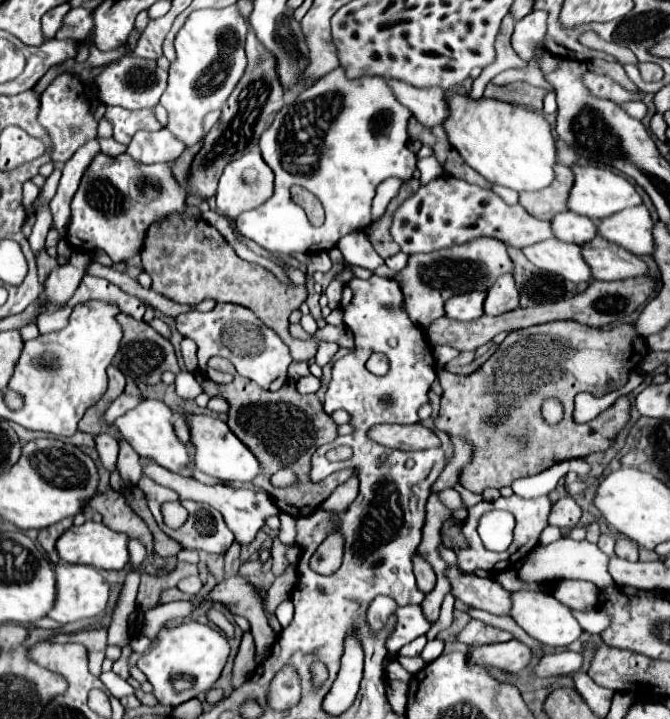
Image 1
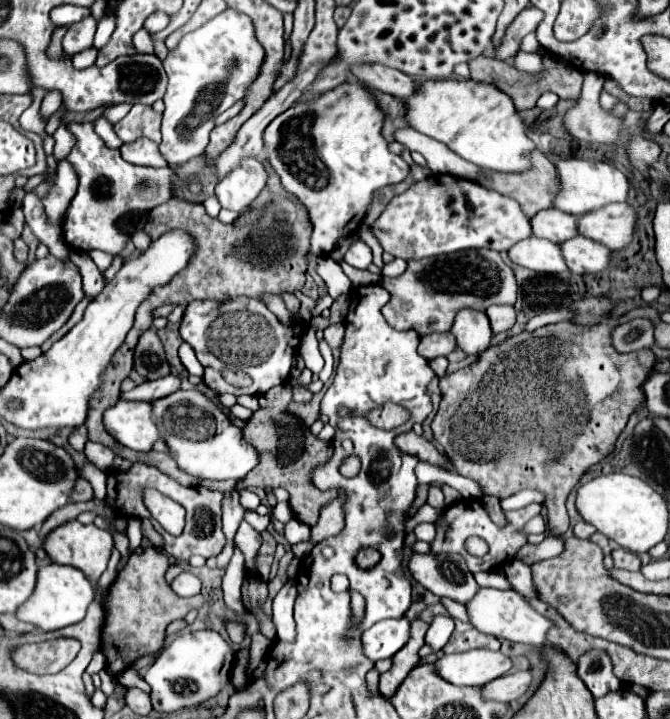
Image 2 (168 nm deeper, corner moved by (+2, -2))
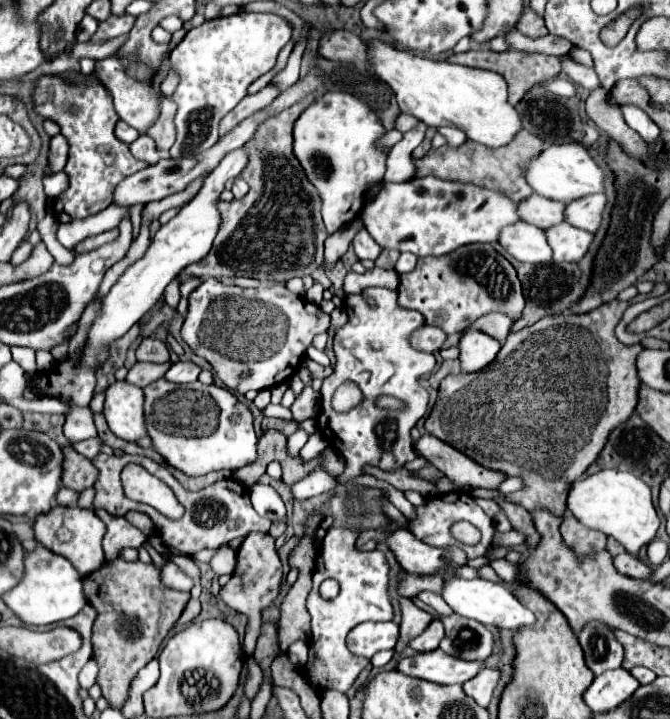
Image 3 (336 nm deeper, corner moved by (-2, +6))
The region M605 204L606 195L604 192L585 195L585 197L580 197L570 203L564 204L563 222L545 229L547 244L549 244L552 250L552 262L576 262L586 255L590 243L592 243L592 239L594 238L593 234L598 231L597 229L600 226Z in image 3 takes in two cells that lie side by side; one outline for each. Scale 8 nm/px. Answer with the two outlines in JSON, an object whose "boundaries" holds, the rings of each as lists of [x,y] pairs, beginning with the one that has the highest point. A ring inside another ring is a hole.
{"boundaries":[[[[604,192],[585,195],[585,197],[564,204],[564,220],[573,227],[594,234],[600,226],[605,204],[606,195]]],[[[563,222],[545,229],[547,244],[552,250],[552,262],[576,262],[588,252],[590,243],[594,238],[592,233],[573,227]]]]}

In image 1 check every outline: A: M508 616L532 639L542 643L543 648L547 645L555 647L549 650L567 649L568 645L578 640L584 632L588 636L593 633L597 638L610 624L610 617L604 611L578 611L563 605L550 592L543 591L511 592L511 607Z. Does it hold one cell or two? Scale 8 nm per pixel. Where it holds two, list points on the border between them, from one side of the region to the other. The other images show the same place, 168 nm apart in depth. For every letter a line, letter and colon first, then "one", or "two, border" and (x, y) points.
A: two, border (570, 608), (570, 612), (584, 631)

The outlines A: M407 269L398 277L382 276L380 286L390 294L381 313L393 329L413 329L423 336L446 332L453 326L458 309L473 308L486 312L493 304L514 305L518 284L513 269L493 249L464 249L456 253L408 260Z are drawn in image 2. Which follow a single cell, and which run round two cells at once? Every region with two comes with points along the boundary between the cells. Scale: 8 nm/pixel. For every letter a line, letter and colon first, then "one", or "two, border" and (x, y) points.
A: one

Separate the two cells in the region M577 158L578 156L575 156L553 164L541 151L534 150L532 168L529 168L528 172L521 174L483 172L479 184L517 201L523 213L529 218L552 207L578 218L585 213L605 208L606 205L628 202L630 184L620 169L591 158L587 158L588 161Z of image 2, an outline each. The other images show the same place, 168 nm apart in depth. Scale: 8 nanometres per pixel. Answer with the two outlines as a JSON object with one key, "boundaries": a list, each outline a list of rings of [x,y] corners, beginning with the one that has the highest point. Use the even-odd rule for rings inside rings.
{"boundaries":[[[[534,150],[532,153],[532,168],[521,174],[507,174],[499,172],[483,172],[479,184],[486,189],[498,191],[505,197],[511,197],[521,206],[521,210],[527,217],[533,218],[536,213],[554,207],[555,197],[560,192],[561,185],[557,174],[556,164],[553,164],[541,151]]],[[[578,156],[558,161],[556,163],[561,189],[554,200],[554,207],[575,217],[594,212],[617,202],[628,202],[630,184],[620,169],[605,162],[587,158],[588,161],[577,159]]]]}

